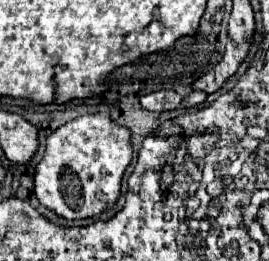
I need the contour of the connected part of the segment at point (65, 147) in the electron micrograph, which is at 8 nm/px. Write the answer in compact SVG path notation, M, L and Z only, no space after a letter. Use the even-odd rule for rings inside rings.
M109 114L79 116L47 136L47 150L35 170L39 204L67 220L93 218L111 208L121 196L121 180L133 158L131 132L115 124Z

